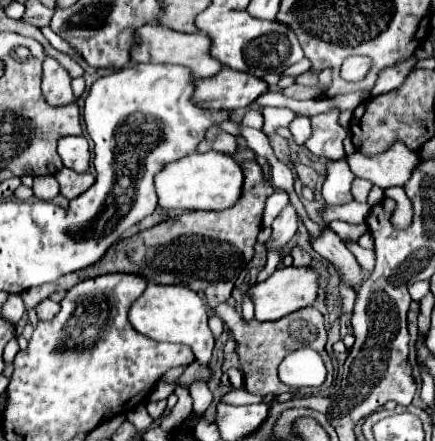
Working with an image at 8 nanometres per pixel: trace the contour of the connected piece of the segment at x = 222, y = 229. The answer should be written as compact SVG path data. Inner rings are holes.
M244 162L244 192L242 198L224 212L186 212L174 218L168 218L150 230L124 238L108 248L108 252L92 266L66 274L60 280L30 288L22 294L26 310L34 310L44 298L52 292L68 290L74 284L88 280L92 276L102 276L110 272L134 272L142 274L150 282L156 284L184 284L192 290L206 292L206 300L212 308L230 298L230 292L236 282L236 272L252 260L254 242L262 228L262 212L266 198L274 192L274 188L264 180L262 168L256 162Z

